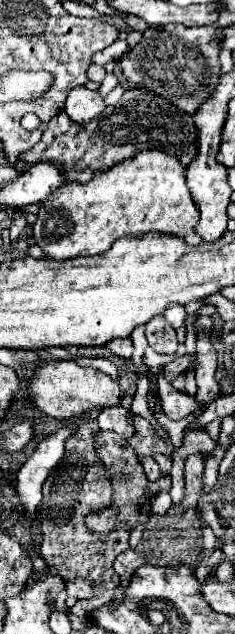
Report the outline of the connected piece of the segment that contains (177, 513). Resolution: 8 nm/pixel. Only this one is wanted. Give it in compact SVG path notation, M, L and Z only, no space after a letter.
M182 502L170 506L166 514L150 514L146 528L142 532L142 544L138 544L134 550L128 548L114 560L114 570L120 576L120 590L124 590L130 584L130 576L142 564L158 564L158 566L186 564L190 566L190 570L196 570L200 552L202 552L202 526L194 508L190 510L186 502Z

